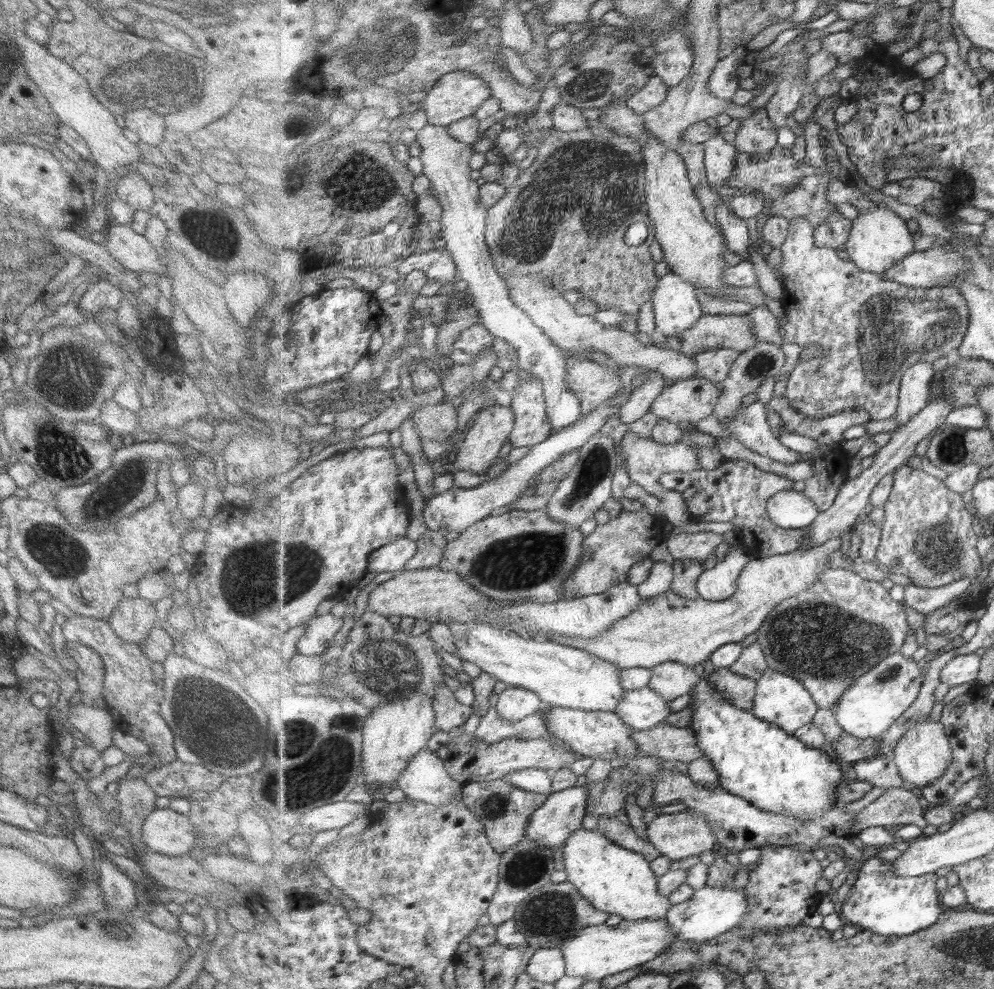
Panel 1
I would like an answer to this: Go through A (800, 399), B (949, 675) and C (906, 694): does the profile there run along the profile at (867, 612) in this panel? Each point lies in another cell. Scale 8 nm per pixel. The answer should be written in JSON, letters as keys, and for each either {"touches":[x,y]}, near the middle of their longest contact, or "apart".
{"A":"apart","B":"apart","C":{"touches":[860,677]}}

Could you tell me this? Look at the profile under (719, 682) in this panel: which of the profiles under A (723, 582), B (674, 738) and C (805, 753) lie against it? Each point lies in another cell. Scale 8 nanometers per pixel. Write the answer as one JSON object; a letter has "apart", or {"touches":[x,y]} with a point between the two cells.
{"A":"apart","B":"apart","C":{"touches":[726,697]}}

